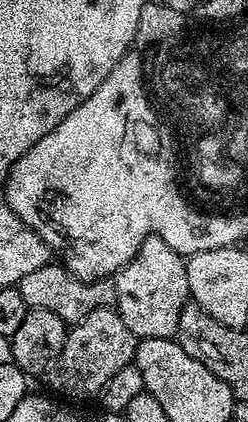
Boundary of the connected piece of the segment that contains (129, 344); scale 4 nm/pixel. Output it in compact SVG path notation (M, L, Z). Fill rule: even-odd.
M117 308L97 309L92 311L92 315L84 315L82 321L69 326L64 347L46 370L44 380L66 397L97 398L116 371L131 365L138 343L139 338L128 331L128 323L124 323Z

